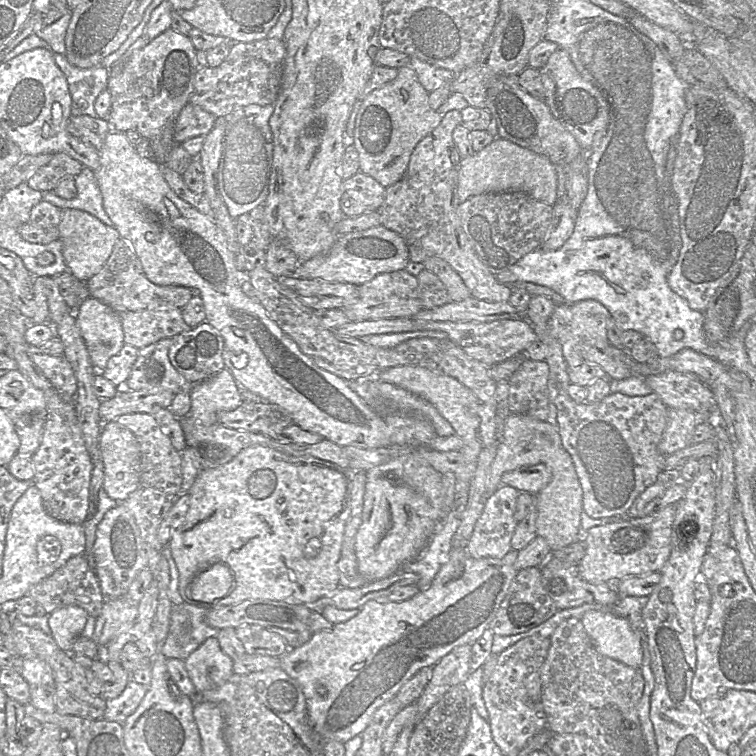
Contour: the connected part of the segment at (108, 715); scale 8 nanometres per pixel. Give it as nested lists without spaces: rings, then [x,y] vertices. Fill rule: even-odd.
[[[130,679],[118,697],[105,700],[103,720],[124,724],[126,719],[136,711],[148,689],[148,686]]]

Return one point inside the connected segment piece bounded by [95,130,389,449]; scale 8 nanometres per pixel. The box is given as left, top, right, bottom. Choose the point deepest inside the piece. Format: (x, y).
(176, 244)

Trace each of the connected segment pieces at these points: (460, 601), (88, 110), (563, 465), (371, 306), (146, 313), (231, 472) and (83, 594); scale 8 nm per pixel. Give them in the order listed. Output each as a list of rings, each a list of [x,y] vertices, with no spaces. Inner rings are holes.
[[[454,547],[450,551],[449,561],[441,567],[432,583],[426,590],[420,591],[412,598],[401,602],[379,603],[376,600],[370,600],[360,608],[360,611],[356,616],[352,617],[348,621],[333,624],[330,629],[322,630],[312,634],[309,641],[300,647],[289,648],[289,650],[280,657],[280,668],[299,683],[306,699],[308,718],[313,729],[324,738],[341,743],[348,742],[355,736],[362,734],[362,732],[369,725],[375,711],[389,700],[396,697],[401,687],[419,670],[424,667],[435,666],[454,648],[467,644],[473,644],[475,641],[477,641],[482,636],[483,632],[490,627],[490,624],[495,618],[512,581],[518,573],[518,570],[516,570],[514,567],[517,554],[518,551],[511,549],[503,558],[500,559],[475,559],[469,555],[466,547]],[[319,686],[326,688],[325,695],[320,695],[318,693]]]
[[[51,52],[55,63],[64,73],[72,96],[71,113],[99,118],[94,103],[98,95],[107,89],[109,69],[103,66],[79,68],[72,65],[65,55]]]
[[[510,413],[497,442],[497,454],[491,464],[486,486],[488,495],[502,485],[501,477],[504,473],[536,464],[545,464],[552,475],[549,484],[534,495],[537,510],[536,533],[546,540],[554,552],[576,542],[582,534],[583,490],[573,460],[562,445],[558,429],[546,420],[540,421],[525,414]]]
[[[405,270],[381,273],[359,285],[355,302],[341,308],[350,322],[413,317],[423,309],[419,302],[418,280]]]
[[[161,298],[152,300],[143,310],[119,314],[125,344],[138,349],[191,329],[183,319],[182,309]]]
[[[262,446],[246,448],[230,462],[220,467],[201,469],[193,486],[187,492],[190,495],[190,506],[185,522],[173,533],[168,544],[179,572],[179,592],[184,602],[205,608],[236,605],[252,599],[269,599],[290,604],[313,605],[318,599],[340,588],[338,561],[341,556],[348,518],[350,477],[349,469],[342,469],[331,462],[315,457],[295,457]]]
[[[84,554],[70,558],[64,566],[52,575],[31,587],[26,595],[41,605],[48,615],[66,606],[78,606],[84,609],[89,616],[95,618],[101,613],[106,600],[101,592],[99,580],[89,566]]]

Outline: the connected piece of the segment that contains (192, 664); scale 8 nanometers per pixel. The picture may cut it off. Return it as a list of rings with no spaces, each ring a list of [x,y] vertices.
[[[216,637],[206,639],[184,664],[198,692],[218,688],[234,674],[233,660],[223,652]]]

